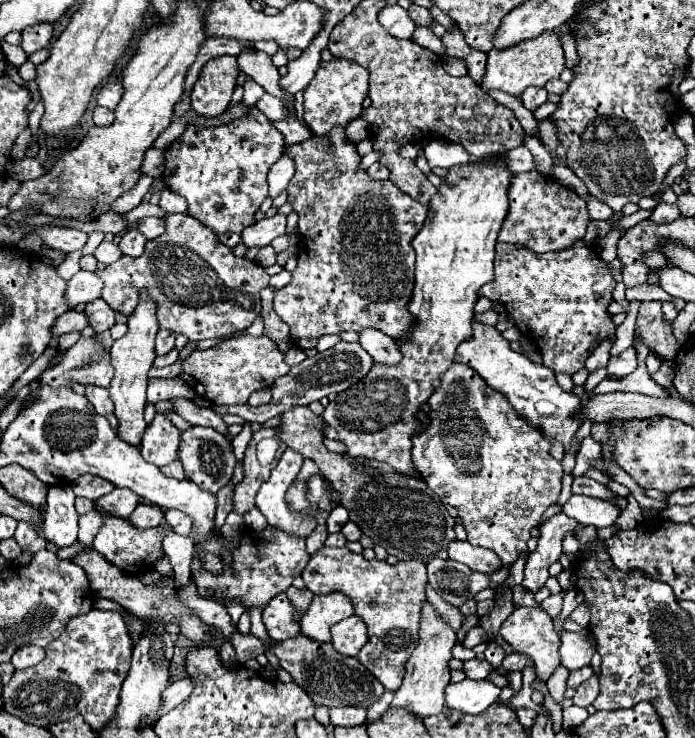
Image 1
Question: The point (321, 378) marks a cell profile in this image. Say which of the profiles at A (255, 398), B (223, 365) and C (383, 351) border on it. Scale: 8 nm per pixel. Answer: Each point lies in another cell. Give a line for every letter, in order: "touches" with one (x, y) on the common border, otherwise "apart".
A: touches (263, 404)
B: touches (229, 405)
C: touches (367, 352)

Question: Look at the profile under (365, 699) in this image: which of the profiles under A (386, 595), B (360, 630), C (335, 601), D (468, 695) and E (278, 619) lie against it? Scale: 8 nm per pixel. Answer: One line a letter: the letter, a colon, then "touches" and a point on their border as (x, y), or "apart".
A: touches (371, 672)
B: touches (340, 652)
C: touches (314, 639)
D: apart
E: touches (286, 638)

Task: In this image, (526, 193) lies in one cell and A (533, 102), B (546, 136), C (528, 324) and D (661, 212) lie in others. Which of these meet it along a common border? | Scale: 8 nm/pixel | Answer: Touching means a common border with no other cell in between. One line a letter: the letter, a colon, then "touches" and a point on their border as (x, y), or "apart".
A: apart
B: apart
C: touches (552, 251)
D: apart

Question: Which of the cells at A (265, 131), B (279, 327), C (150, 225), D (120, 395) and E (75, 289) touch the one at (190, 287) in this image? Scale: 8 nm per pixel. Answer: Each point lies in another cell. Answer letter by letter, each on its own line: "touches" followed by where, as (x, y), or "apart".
A: touches (202, 223)
B: touches (260, 299)
C: touches (161, 234)
D: touches (155, 303)
E: touches (103, 284)

